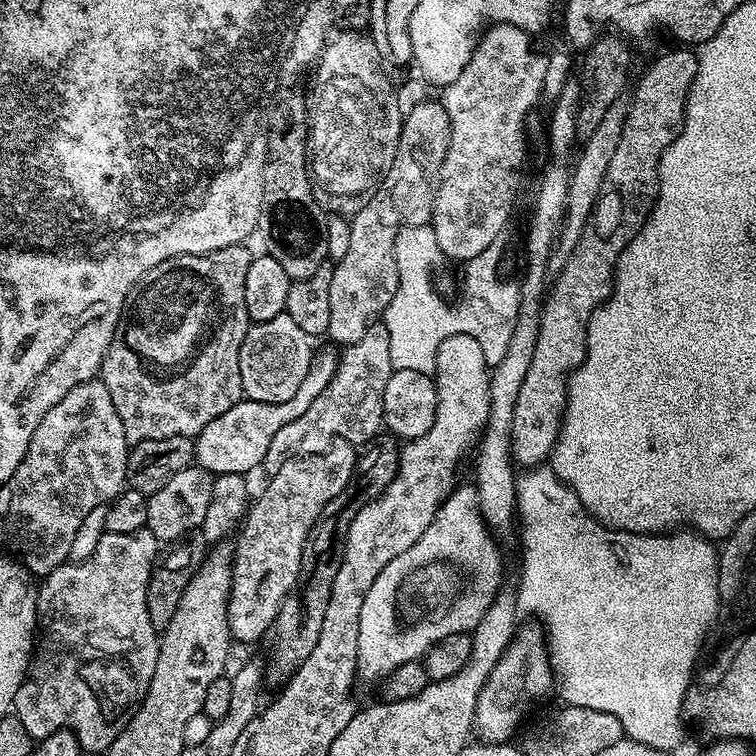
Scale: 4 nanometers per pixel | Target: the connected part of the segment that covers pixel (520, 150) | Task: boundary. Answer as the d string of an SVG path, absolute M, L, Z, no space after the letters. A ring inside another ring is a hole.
M494 24L476 44L466 70L442 89L442 103L449 116L449 146L435 182L432 197L430 225L441 248L441 254L449 260L467 262L495 240L501 239L504 227L512 216L516 195L520 192L520 163L524 160L524 123L536 103L541 103L543 79L548 57L536 52L533 37L518 26Z

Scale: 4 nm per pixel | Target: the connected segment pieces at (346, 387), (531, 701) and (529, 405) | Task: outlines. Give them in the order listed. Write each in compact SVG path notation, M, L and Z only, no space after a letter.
M383 322L369 325L358 342L345 347L339 353L340 361L330 384L314 398L306 414L294 418L287 426L282 426L270 441L270 450L262 465L265 473L282 470L288 460L299 456L313 456L325 452L335 440L345 440L354 446L367 445L381 435L384 422L384 395L386 382L390 382L393 368L390 362L390 335Z
M521 627L509 642L508 648L482 686L476 702L474 728L488 742L508 742L520 719L535 706L536 700L544 700L554 692L552 663L548 661L546 637L539 627Z
M688 46L673 47L673 52L664 52L644 73L640 76L640 81L631 89L632 101L627 101L626 107L628 113L624 119L622 126L622 138L618 141L618 147L614 149L614 154L610 157L610 166L606 170L606 178L602 182L602 190L596 199L596 205L592 208L592 217L584 226L582 238L578 238L578 244L574 246L572 256L566 262L566 266L561 272L555 275L551 281L550 291L547 293L543 303L543 308L540 312L540 329L538 330L538 342L534 346L534 358L530 358L530 370L526 370L526 378L522 378L522 386L518 390L518 402L514 402L514 422L512 423L512 459L517 465L521 464L521 469L527 470L543 465L545 461L552 455L552 449L556 447L556 439L560 437L560 429L564 427L564 410L568 407L568 378L576 371L585 356L588 354L588 323L594 314L594 310L600 307L607 300L608 295L612 293L612 280L616 277L616 263L622 254L622 250L628 243L640 233L640 228L647 222L648 216L652 212L652 205L656 202L656 185L658 184L658 165L660 164L660 155L666 150L666 146L670 146L670 142L674 142L674 138L678 138L680 127L684 124L684 111L686 110L686 102L690 94L690 86L694 82L694 74L697 70L696 52Z

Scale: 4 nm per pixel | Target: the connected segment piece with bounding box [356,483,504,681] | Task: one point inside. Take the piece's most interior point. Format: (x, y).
(443, 585)

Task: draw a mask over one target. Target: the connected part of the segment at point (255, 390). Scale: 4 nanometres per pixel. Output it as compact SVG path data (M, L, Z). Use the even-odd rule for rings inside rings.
M283 312L271 320L251 323L243 339L239 354L242 388L247 400L262 402L288 402L297 394L299 384L310 368L314 345L312 338L294 324Z

